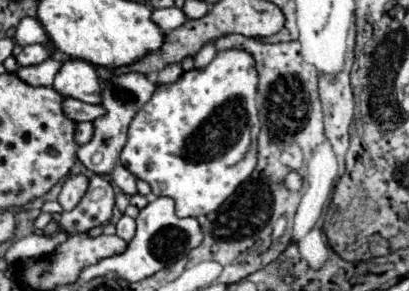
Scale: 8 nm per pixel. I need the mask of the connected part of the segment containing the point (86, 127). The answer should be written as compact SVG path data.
M79 122L75 128L75 142L77 144L87 144L93 134L93 122Z

